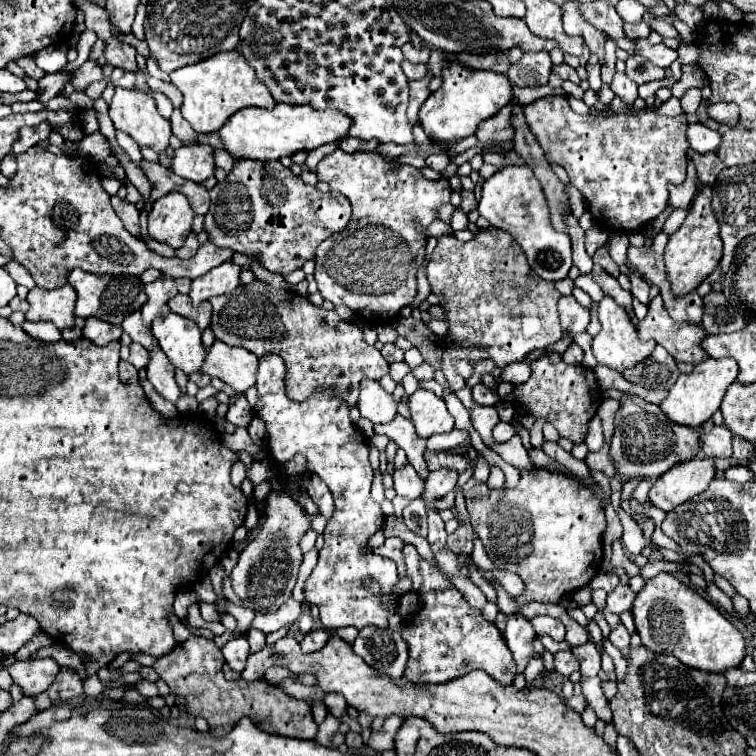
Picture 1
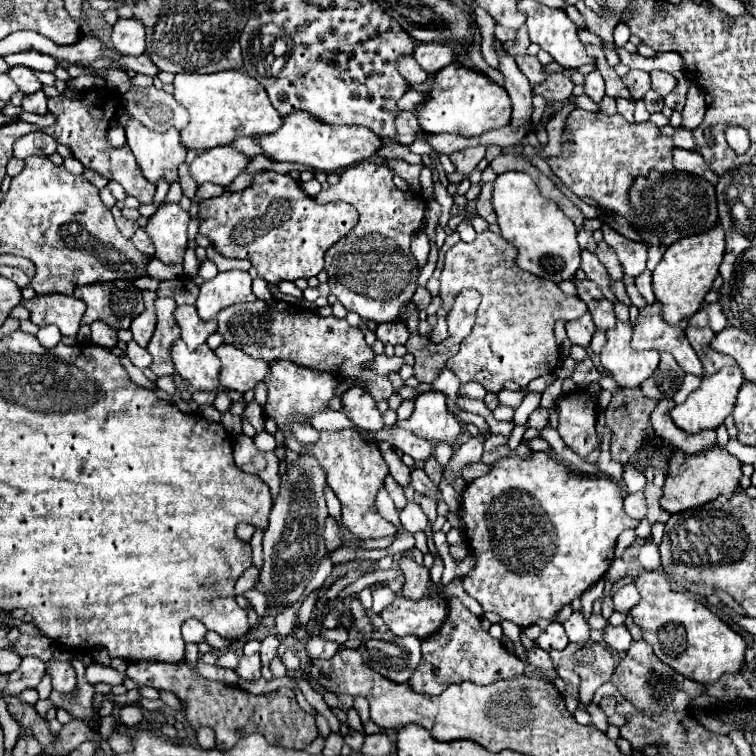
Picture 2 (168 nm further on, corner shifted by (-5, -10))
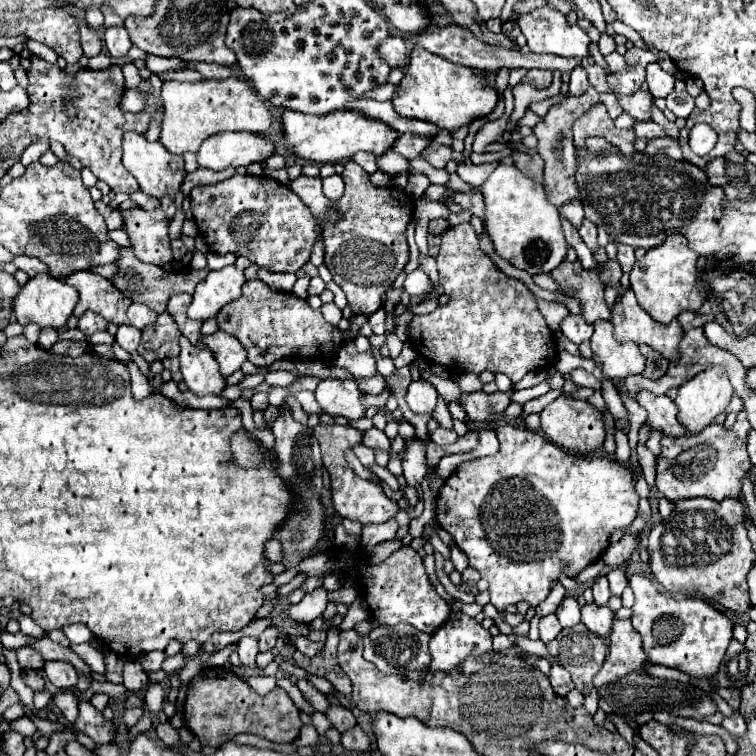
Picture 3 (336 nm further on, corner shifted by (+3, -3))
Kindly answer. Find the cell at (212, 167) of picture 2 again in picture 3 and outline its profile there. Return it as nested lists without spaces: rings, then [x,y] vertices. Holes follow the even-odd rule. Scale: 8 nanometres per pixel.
[[[222,132],[202,142],[196,158],[200,168],[222,172],[226,168],[240,168],[252,162],[262,162],[270,154],[274,154],[274,142],[262,134]]]

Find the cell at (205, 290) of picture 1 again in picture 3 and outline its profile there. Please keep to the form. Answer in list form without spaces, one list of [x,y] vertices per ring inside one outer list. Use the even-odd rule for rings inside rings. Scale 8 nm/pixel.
[[[234,264],[222,270],[208,272],[208,276],[196,286],[192,304],[188,308],[188,316],[192,320],[214,318],[224,304],[240,298],[244,284],[246,276]]]

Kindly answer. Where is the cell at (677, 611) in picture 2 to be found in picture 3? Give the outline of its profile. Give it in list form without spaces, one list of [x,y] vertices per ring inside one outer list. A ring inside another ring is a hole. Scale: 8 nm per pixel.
[[[644,572],[632,574],[628,578],[628,586],[636,596],[632,606],[632,626],[640,632],[644,652],[650,662],[682,670],[688,676],[712,678],[718,672],[732,640],[732,622],[700,598],[674,598],[672,594],[658,592],[654,582]]]

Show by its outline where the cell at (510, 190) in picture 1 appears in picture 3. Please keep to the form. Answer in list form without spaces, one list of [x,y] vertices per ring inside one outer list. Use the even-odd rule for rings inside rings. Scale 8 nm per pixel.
[[[498,164],[480,190],[486,204],[486,230],[502,258],[528,274],[548,274],[560,266],[568,244],[562,234],[560,212],[550,204],[542,184],[524,176],[516,166]]]

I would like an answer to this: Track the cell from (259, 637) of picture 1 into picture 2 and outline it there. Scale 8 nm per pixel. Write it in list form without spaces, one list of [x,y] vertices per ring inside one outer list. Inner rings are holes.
[[[268,635],[264,641],[262,641],[262,647],[260,647],[260,657],[262,657],[262,665],[270,665],[270,661],[276,657],[278,653],[278,645],[280,645],[280,639],[274,637],[274,635]]]

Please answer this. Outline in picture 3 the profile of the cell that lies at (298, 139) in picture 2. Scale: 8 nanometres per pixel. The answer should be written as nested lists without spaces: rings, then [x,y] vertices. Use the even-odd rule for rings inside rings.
[[[284,110],[282,114],[282,140],[286,142],[288,150],[296,158],[304,158],[314,164],[336,164],[342,162],[356,152],[374,152],[374,154],[384,154],[390,146],[392,140],[396,140],[398,132],[390,130],[384,122],[366,118],[358,112],[332,112],[332,116],[304,116],[292,110]]]

